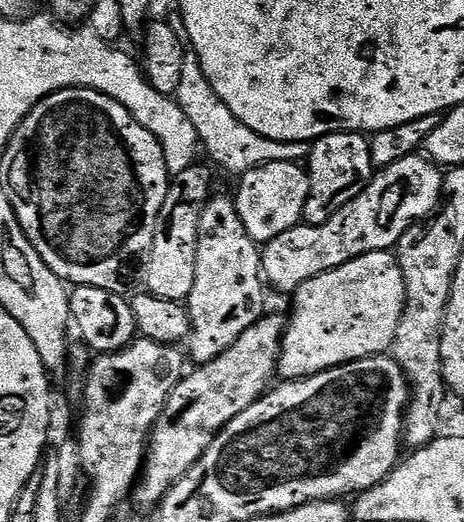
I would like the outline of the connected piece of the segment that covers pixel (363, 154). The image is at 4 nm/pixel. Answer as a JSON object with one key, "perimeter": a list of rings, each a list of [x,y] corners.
{"perimeter":[[[341,130],[335,134],[326,134],[314,139],[308,155],[308,173],[310,175],[310,195],[304,204],[302,222],[307,226],[319,226],[328,221],[344,204],[351,202],[370,183],[376,173],[372,164],[370,144],[367,135],[362,132]]]}

